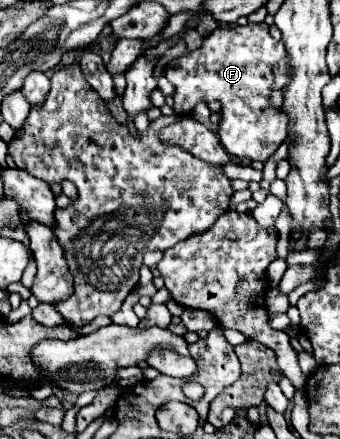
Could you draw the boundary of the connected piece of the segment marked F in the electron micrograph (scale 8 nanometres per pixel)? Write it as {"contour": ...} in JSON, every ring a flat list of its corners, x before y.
{"contour":[[249,22,235,29,213,31,199,49,177,57,163,71,175,85,175,113,187,115,199,101,219,101,219,139,225,151,255,161,267,161,275,147,287,137,289,115,271,107,271,87,275,83,273,65,286,55,285,45,273,41,265,23]]}

